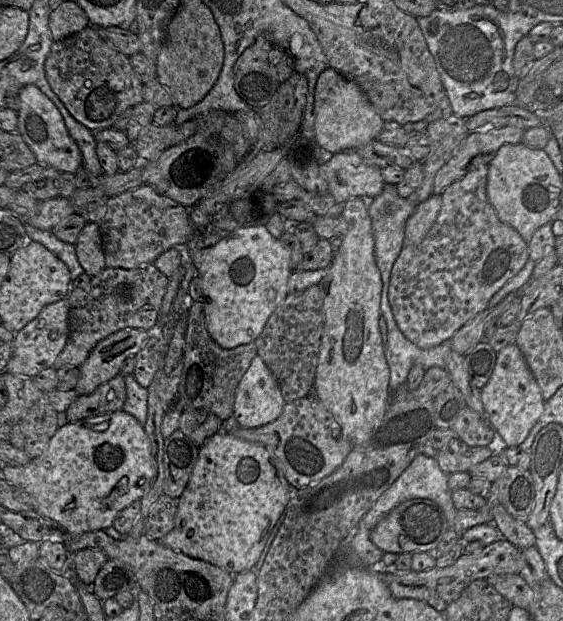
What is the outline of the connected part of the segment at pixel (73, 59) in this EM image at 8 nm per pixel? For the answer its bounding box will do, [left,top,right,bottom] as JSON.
[45,26,144,132]

